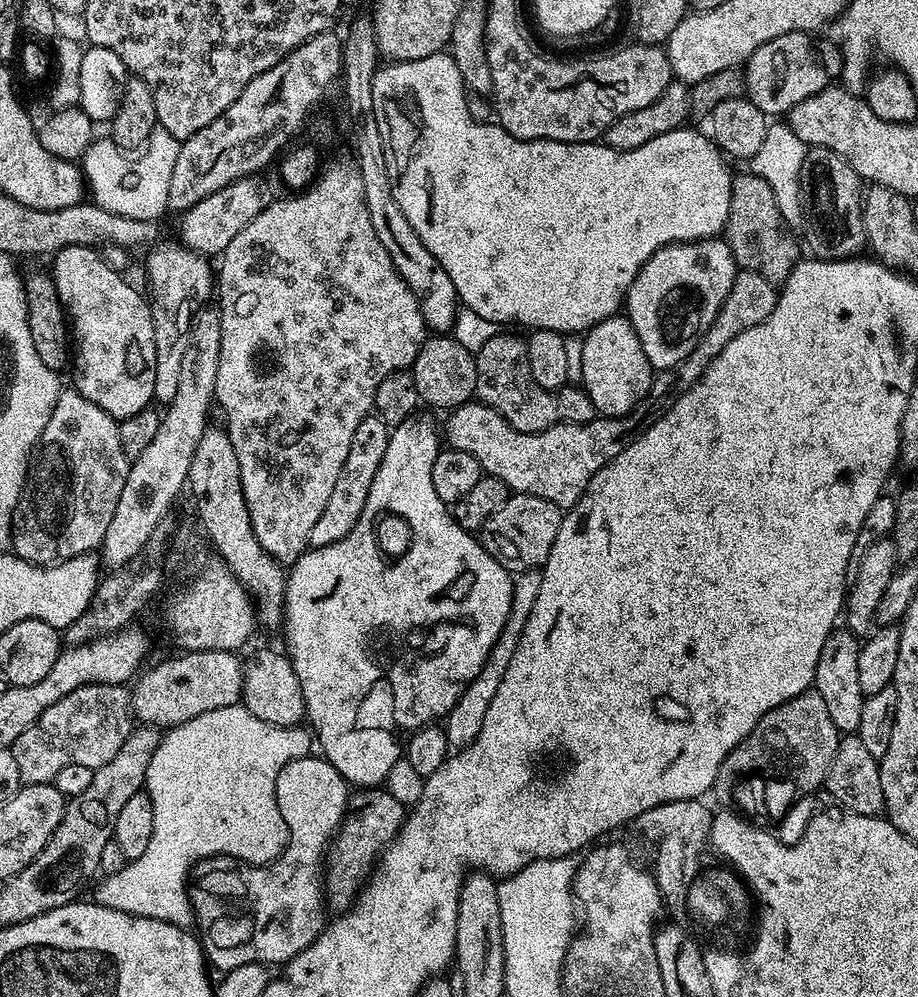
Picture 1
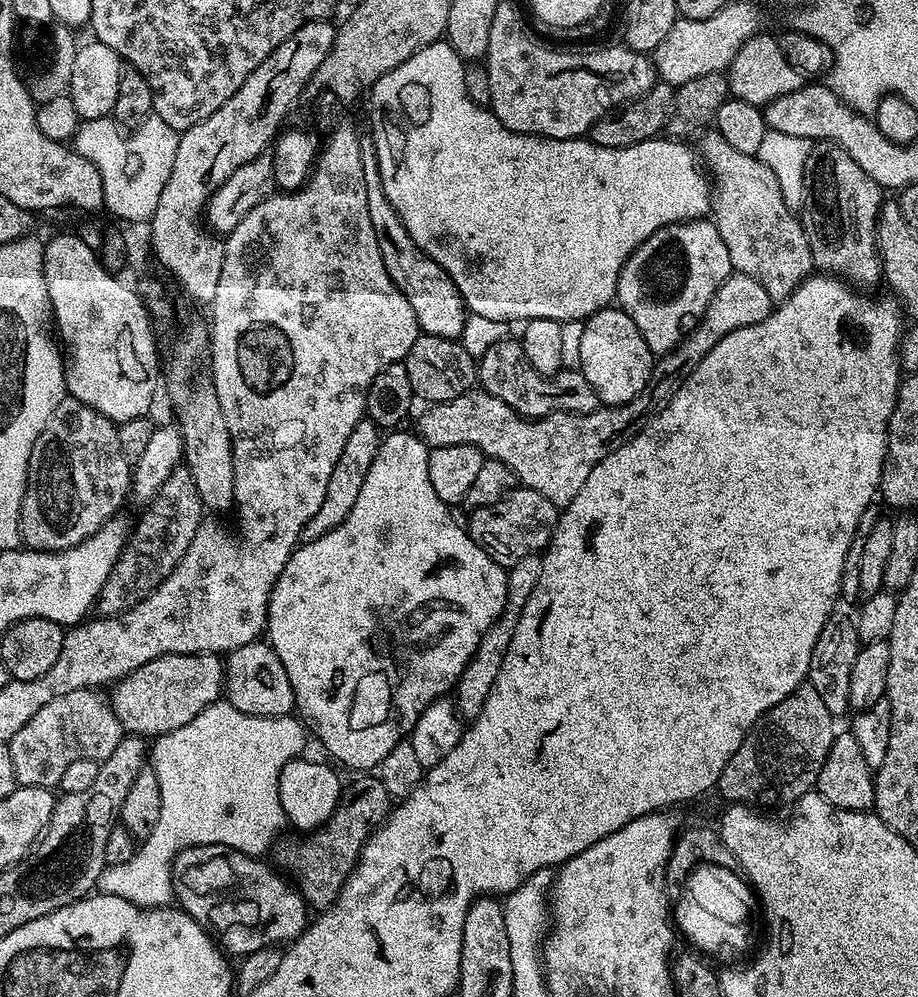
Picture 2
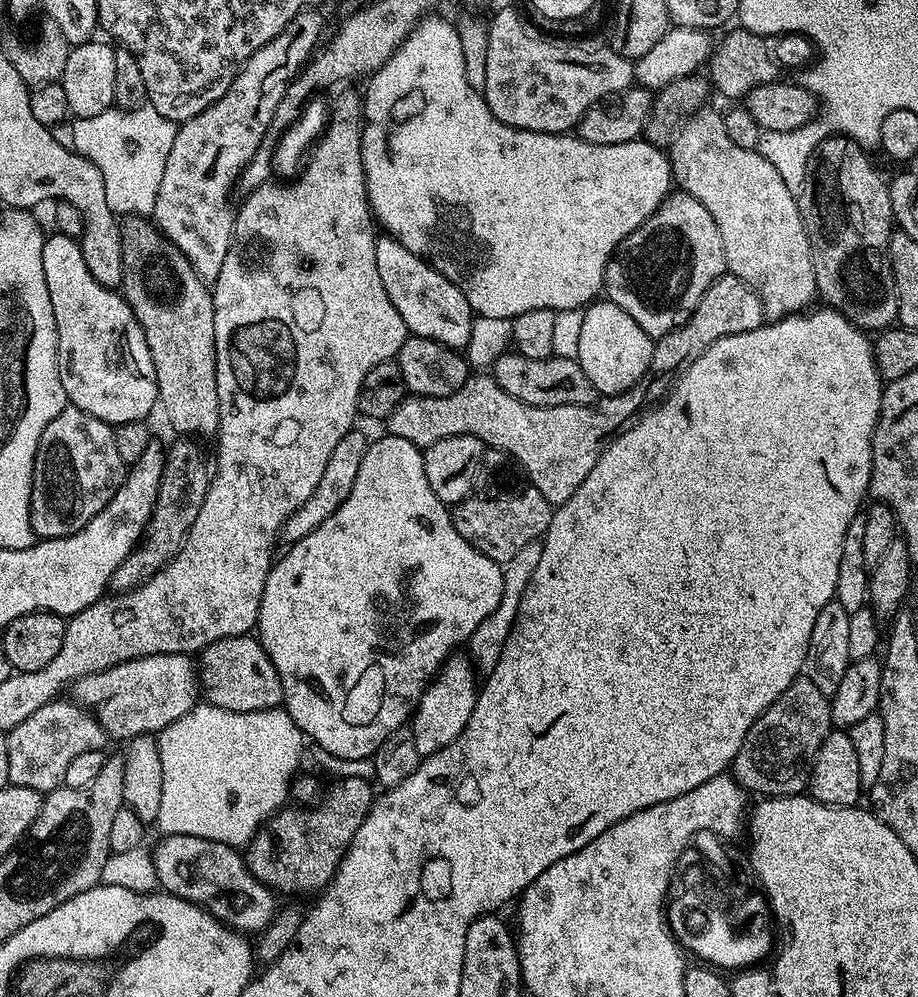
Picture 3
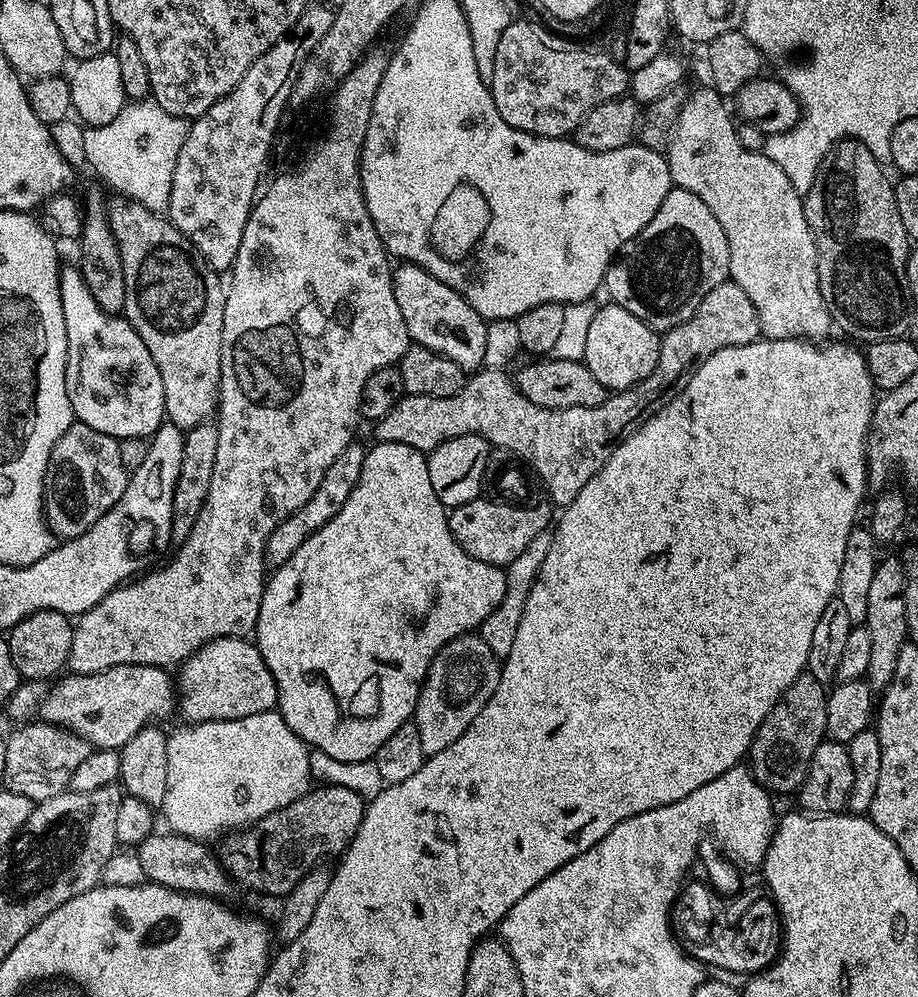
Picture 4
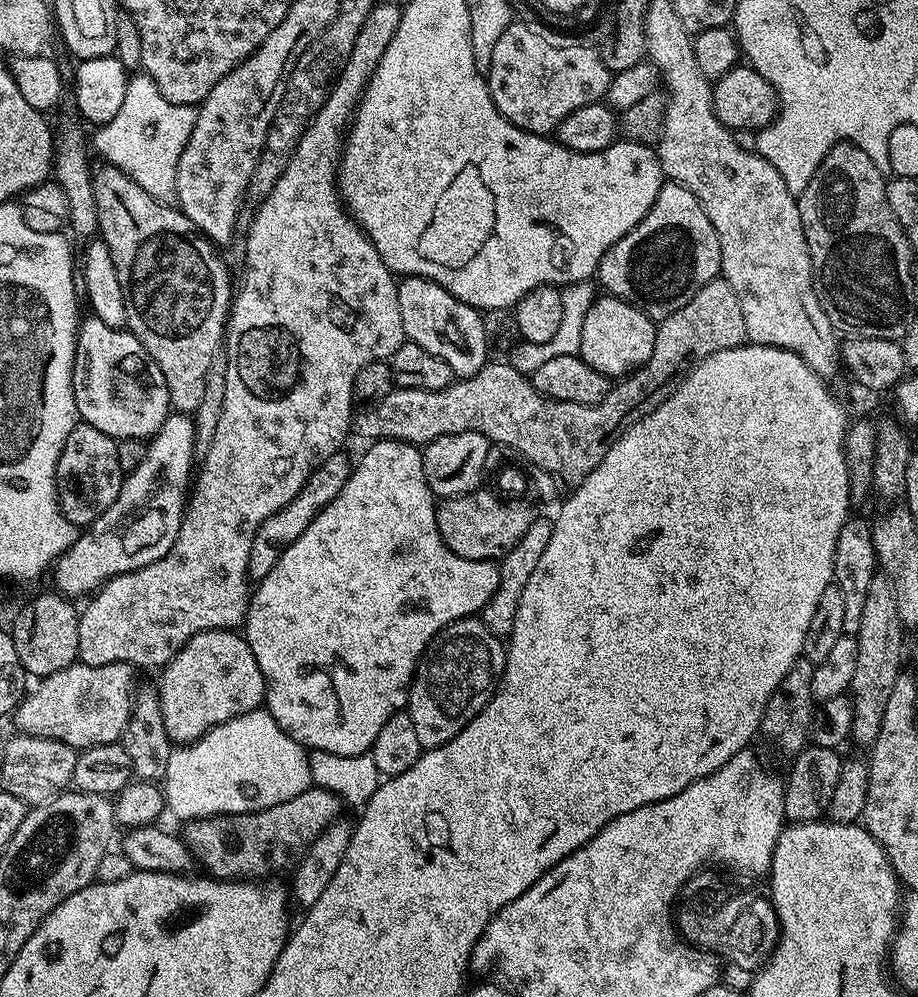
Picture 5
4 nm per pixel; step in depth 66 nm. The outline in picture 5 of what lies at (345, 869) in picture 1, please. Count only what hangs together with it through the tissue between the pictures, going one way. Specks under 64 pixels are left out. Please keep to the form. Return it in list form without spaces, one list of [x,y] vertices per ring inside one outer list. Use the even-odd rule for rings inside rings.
[[[310,787],[302,794],[290,798],[290,802],[282,802],[278,806],[270,806],[257,812],[243,812],[233,816],[204,816],[200,820],[190,820],[183,825],[182,839],[192,852],[192,859],[201,864],[207,875],[217,880],[254,880],[263,881],[272,878],[275,872],[283,868],[291,869],[294,862],[308,851],[308,847],[317,840],[334,821],[341,819],[342,801],[339,796],[325,788]]]

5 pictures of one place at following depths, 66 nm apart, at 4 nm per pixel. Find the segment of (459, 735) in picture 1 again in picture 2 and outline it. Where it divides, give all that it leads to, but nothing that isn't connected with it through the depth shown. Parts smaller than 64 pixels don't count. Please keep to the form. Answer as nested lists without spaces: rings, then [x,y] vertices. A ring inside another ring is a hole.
[[[539,555],[522,558],[522,562],[511,565],[507,569],[508,597],[504,613],[498,617],[482,636],[482,642],[478,642],[478,650],[474,652],[474,658],[468,666],[454,689],[454,703],[457,712],[465,721],[470,722],[486,706],[486,698],[494,687],[494,681],[498,679],[498,670],[502,670],[502,662],[506,658],[506,649],[510,647],[510,638],[514,638],[514,626],[518,626],[518,618],[522,614],[522,606],[526,606],[526,598],[534,594],[534,586],[538,586],[538,578],[542,574],[542,559]]]

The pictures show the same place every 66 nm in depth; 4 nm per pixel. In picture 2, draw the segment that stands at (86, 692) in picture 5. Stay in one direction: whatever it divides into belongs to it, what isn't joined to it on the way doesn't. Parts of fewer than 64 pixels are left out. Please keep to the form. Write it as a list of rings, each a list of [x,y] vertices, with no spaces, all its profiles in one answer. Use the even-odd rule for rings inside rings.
[[[202,652],[199,656],[159,656],[146,662],[146,666],[138,666],[138,670],[116,681],[110,699],[125,733],[155,738],[186,726],[190,718],[198,718],[206,706],[221,699],[223,692],[224,660],[219,655]]]

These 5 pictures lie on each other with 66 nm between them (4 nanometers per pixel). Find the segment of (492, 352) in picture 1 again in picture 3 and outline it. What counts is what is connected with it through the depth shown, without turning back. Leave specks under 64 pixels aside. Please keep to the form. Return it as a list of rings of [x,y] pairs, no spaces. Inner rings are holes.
[[[508,350],[498,357],[490,368],[490,375],[514,398],[526,402],[530,406],[545,408],[546,406],[592,406],[597,403],[596,387],[586,378],[582,366],[570,358],[549,356],[546,360],[531,360],[521,356],[515,350]]]

